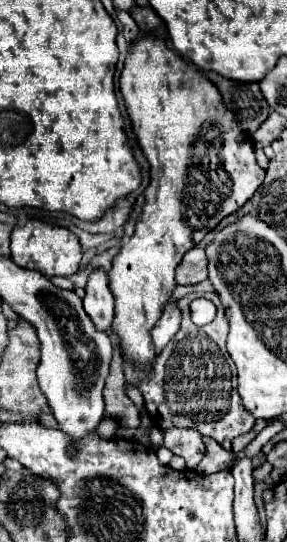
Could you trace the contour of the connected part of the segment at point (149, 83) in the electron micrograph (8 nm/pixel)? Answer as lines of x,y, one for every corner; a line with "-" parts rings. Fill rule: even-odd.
146,36
138,38
130,46
126,66
120,76
120,92
132,122
132,132
150,164
150,184
142,194
142,202
134,204
124,224
122,246
114,256
112,268
108,272
110,292
116,300
114,322
110,330
118,340
124,362
150,372
150,366
156,360
150,332
176,288
176,266
214,224
250,200
250,196
264,180
264,170
256,162
254,144
250,142
252,138
238,128
232,112
226,110
216,86
200,70
188,66
186,60
174,54
162,38

